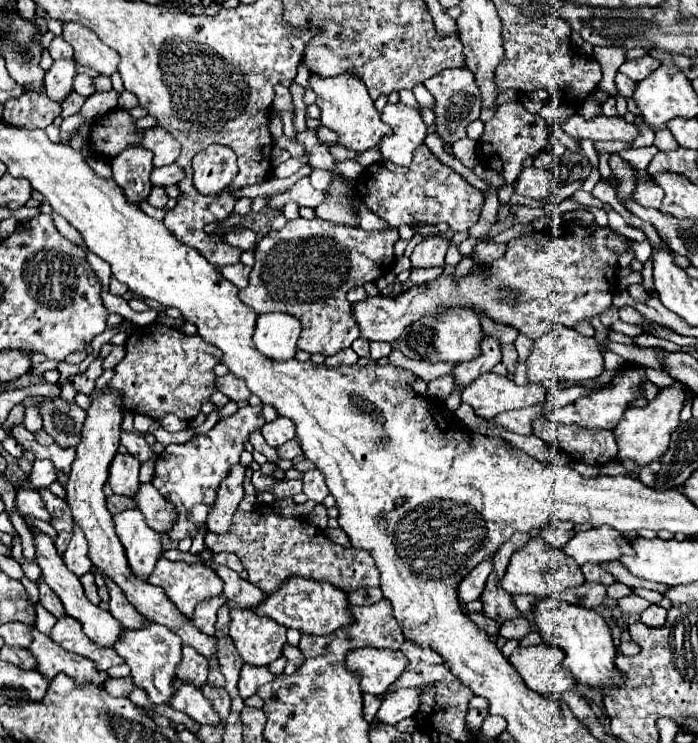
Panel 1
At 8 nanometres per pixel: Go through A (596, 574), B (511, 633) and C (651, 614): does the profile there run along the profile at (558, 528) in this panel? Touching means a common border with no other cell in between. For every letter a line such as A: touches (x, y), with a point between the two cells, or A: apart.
A: apart
B: apart
C: apart

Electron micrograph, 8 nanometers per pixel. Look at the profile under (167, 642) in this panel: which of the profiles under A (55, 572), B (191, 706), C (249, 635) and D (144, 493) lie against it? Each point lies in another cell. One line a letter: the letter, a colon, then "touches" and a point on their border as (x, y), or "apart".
A: touches (118, 638)
B: touches (174, 691)
C: apart
D: apart

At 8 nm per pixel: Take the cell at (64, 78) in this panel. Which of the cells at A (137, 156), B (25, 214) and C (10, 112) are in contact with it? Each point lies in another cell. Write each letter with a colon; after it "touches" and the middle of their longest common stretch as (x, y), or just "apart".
A: apart
B: apart
C: touches (50, 98)

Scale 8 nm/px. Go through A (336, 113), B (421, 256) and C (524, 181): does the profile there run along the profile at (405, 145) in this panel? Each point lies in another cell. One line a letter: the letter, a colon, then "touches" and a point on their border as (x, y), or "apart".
A: touches (387, 126)
B: apart
C: apart

